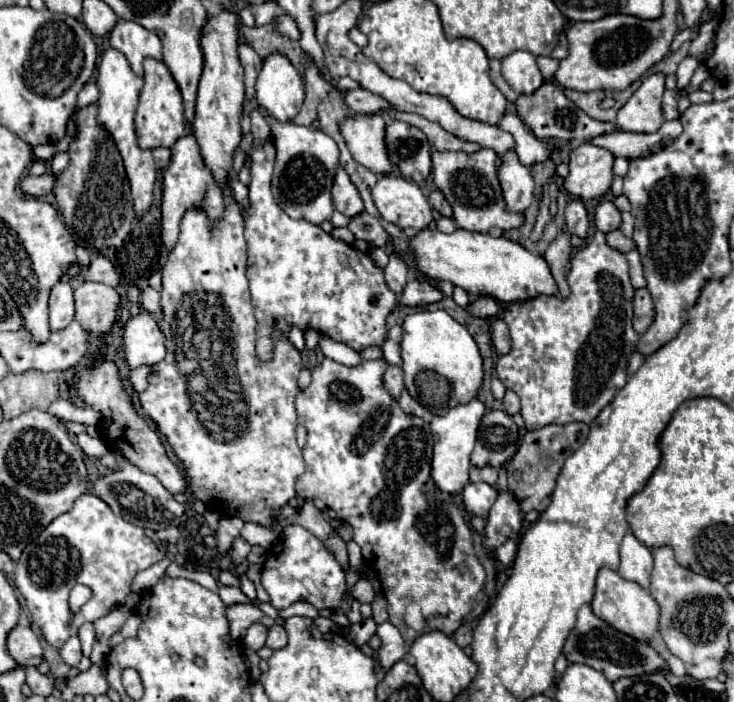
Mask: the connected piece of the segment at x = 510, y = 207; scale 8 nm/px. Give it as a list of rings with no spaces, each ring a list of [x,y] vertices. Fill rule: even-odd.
[[[514,152],[504,154],[498,180],[500,180],[502,196],[506,202],[506,210],[522,214],[532,202],[534,180],[530,176],[530,170],[518,162]]]

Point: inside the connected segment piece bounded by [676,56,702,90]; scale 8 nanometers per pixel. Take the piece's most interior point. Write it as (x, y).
(688, 66)

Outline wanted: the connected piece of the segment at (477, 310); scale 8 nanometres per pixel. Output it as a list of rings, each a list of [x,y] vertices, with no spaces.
[[[480,296],[480,298],[474,298],[474,302],[470,302],[470,306],[466,308],[472,316],[478,316],[478,318],[494,318],[498,316],[498,302],[490,296]]]

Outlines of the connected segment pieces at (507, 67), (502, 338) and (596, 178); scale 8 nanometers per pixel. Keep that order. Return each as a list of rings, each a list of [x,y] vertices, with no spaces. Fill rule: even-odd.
[[[516,50],[516,52],[512,52],[512,54],[508,54],[508,56],[502,58],[502,76],[506,78],[506,82],[518,94],[530,94],[530,92],[534,92],[544,82],[542,74],[540,74],[540,70],[536,66],[536,56],[530,54],[530,52],[526,52],[526,50]]]
[[[496,318],[492,324],[492,342],[498,354],[510,352],[510,336],[508,336],[508,326],[502,318]]]
[[[580,144],[570,154],[590,154],[590,166],[578,156],[570,158],[570,172],[564,178],[564,190],[572,198],[594,200],[606,194],[612,184],[612,162],[614,156],[598,146]]]

